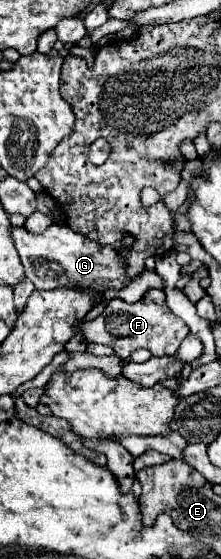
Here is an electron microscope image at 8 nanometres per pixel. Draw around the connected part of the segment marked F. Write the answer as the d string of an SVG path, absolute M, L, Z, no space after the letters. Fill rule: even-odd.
M148 290L148 294L134 304L114 298L106 304L104 312L98 318L82 324L82 336L88 342L112 346L120 358L128 358L138 348L150 350L152 356L170 356L180 348L180 342L188 336L188 332L190 330L186 322L174 316L166 306L166 294L162 290Z

